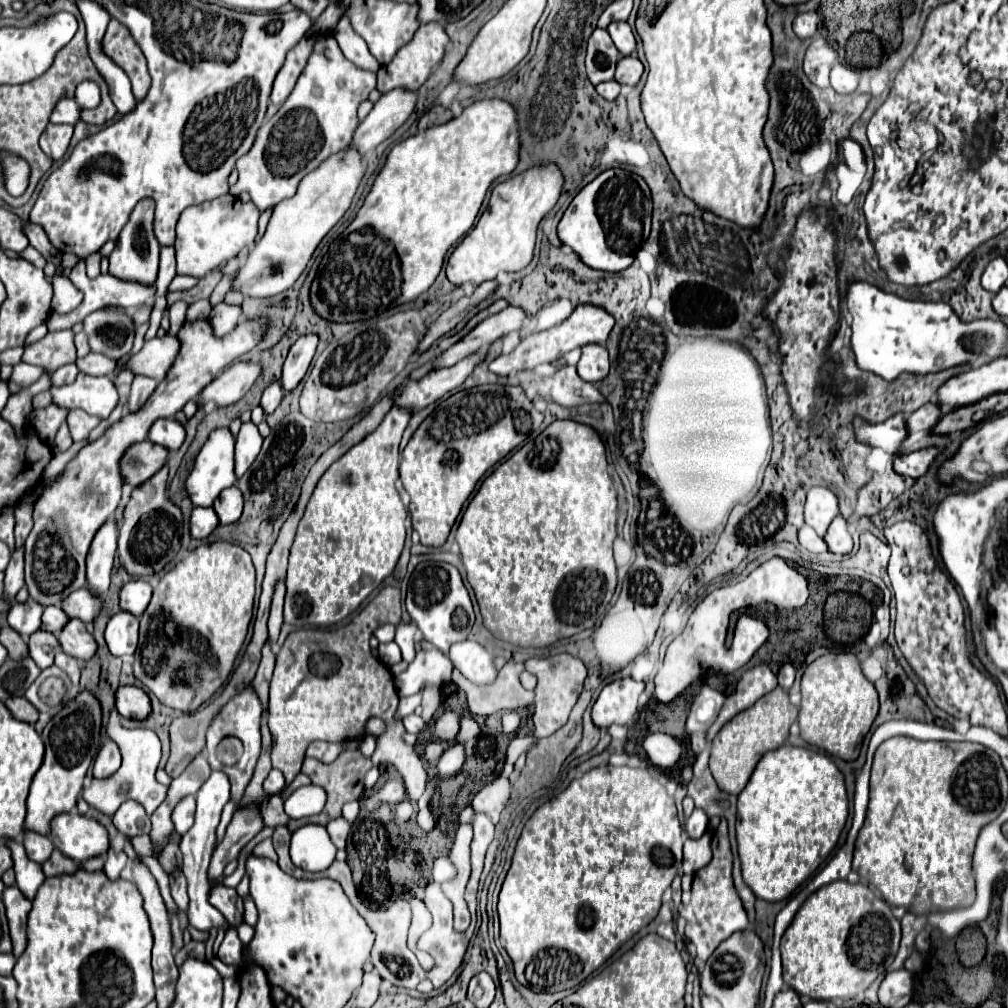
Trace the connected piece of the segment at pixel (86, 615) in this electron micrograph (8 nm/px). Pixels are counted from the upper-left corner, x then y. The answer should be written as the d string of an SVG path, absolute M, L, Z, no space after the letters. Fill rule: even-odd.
M78 589L74 593L70 593L68 597L64 597L62 601L62 609L68 617L78 617L80 621L88 623L94 621L94 617L100 613L100 599L92 599L86 589Z

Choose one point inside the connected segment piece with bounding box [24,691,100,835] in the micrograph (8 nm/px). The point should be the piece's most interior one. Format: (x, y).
(72, 738)

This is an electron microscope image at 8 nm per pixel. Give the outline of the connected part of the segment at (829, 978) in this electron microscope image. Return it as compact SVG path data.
M830 883L804 901L782 937L784 983L810 999L852 999L892 965L898 943L900 921L866 883Z

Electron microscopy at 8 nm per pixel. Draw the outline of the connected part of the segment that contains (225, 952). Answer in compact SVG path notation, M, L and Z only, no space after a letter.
M228 929L226 931L226 937L220 945L220 951L218 951L218 959L226 965L240 965L240 953L242 953L242 941L238 939L236 935L236 929Z

